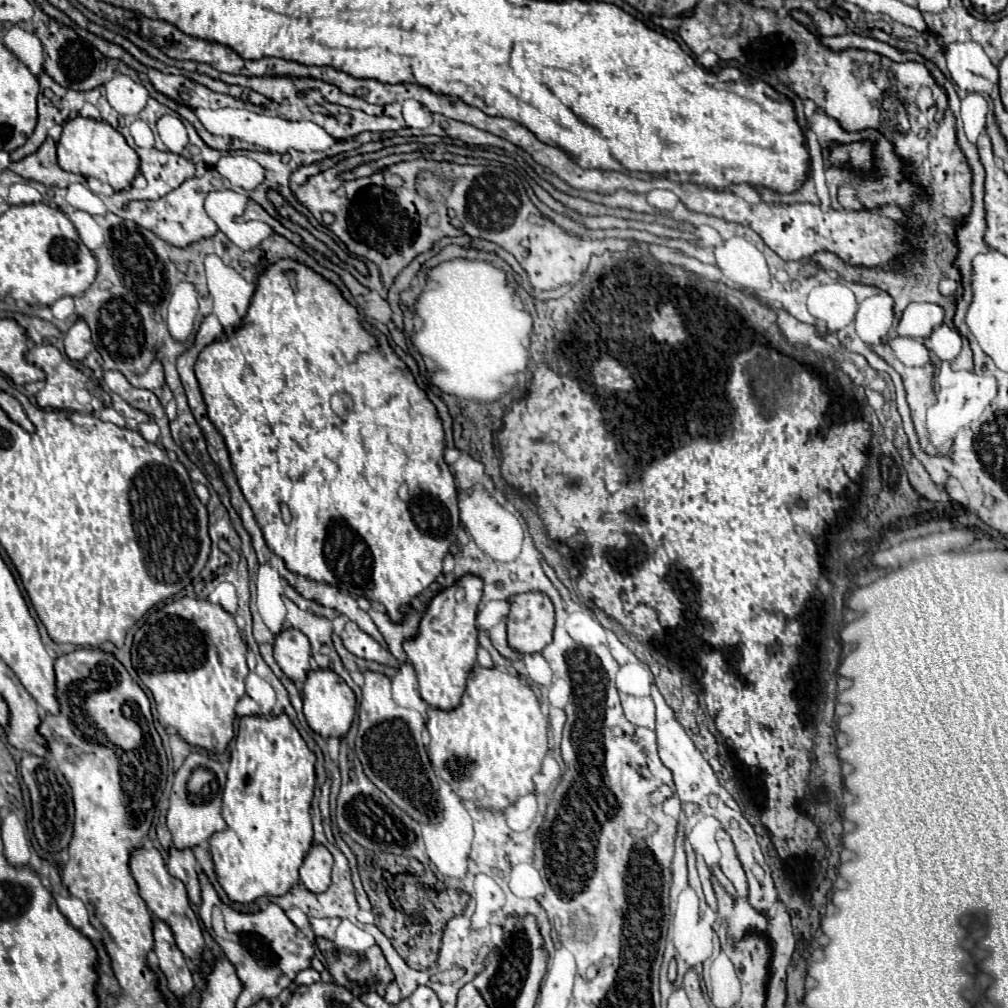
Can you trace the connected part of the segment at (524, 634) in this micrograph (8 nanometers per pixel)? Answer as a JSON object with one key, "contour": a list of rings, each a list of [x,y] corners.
{"contour":[[[539,591],[521,593],[513,599],[507,617],[507,643],[527,655],[539,653],[553,641],[555,611],[547,595]]]}

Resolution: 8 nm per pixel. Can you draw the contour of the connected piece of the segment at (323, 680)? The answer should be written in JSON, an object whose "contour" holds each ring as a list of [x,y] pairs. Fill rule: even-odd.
{"contour":[[[319,669],[311,671],[305,681],[305,697],[303,697],[303,715],[309,723],[309,727],[329,739],[329,737],[345,737],[353,717],[355,717],[355,693],[347,687],[347,683],[335,675],[331,669]]]}

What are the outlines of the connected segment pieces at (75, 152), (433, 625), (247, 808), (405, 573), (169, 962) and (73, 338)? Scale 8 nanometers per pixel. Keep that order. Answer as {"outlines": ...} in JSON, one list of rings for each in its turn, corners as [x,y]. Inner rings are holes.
{"outlines":[[[[77,117],[63,125],[63,135],[57,143],[57,157],[63,171],[79,173],[83,177],[95,177],[101,183],[111,185],[113,191],[123,191],[131,187],[135,175],[139,173],[139,157],[127,145],[125,137],[109,123],[83,117]]],[[[467,575],[457,585],[441,591],[427,607],[427,613],[421,619],[419,635],[405,641],[403,649],[407,661],[413,665],[419,679],[421,699],[435,709],[451,711],[459,705],[459,699],[465,691],[467,675],[477,663],[477,605],[481,601],[483,581],[479,577]]],[[[275,715],[271,719],[241,719],[235,749],[231,751],[227,785],[223,791],[223,819],[227,823],[227,831],[215,833],[211,837],[211,859],[215,865],[215,875],[231,901],[253,903],[263,895],[279,897],[299,883],[299,867],[303,865],[303,859],[313,839],[313,827],[309,817],[309,805],[315,789],[313,765],[313,751],[309,751],[303,737],[287,715]]],[[[281,259],[275,265],[267,267],[267,271],[259,277],[257,291],[243,319],[243,325],[235,329],[231,335],[225,335],[225,341],[215,341],[201,351],[195,363],[195,375],[207,403],[209,419],[225,437],[239,487],[255,513],[255,521],[259,523],[259,527],[263,527],[267,547],[271,547],[271,551],[275,551],[275,555],[283,559],[285,567],[291,573],[303,575],[311,581],[331,583],[333,587],[339,587],[339,591],[347,591],[353,597],[367,597],[371,603],[383,605],[393,623],[403,623],[405,613],[401,607],[411,605],[413,599],[443,573],[441,563],[451,553],[451,543],[459,543],[461,533],[457,487],[443,459],[445,443],[441,419],[433,403],[425,397],[425,391],[417,387],[407,365],[393,353],[391,347],[385,349],[379,347],[375,337],[361,327],[357,309],[343,299],[341,291],[335,285],[331,285],[321,275],[317,275],[315,271],[297,261]],[[335,393],[345,393],[351,399],[351,407],[347,409],[345,415],[337,415],[331,409],[331,397]],[[401,485],[407,485],[409,501],[403,501],[399,497]],[[281,505],[287,505],[293,515],[293,521],[289,525],[285,525],[281,519]]],[[[155,921],[155,953],[159,957],[159,967],[167,979],[167,987],[175,997],[187,997],[193,993],[193,977],[183,959],[183,953],[177,949],[171,929],[163,921]]],[[[75,321],[75,325],[65,335],[65,353],[71,361],[83,361],[93,349],[91,331],[85,321]]]]}

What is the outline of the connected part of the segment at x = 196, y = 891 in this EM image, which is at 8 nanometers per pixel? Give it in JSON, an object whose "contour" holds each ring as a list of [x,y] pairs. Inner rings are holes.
{"contour":[[[171,849],[171,851],[169,851],[167,869],[169,869],[169,873],[171,873],[173,877],[177,877],[177,879],[183,881],[183,885],[187,887],[187,893],[189,893],[191,903],[199,907],[199,903],[201,903],[199,865],[197,865],[197,859],[195,859],[193,851],[191,851],[191,849],[183,849],[183,851]]]}

